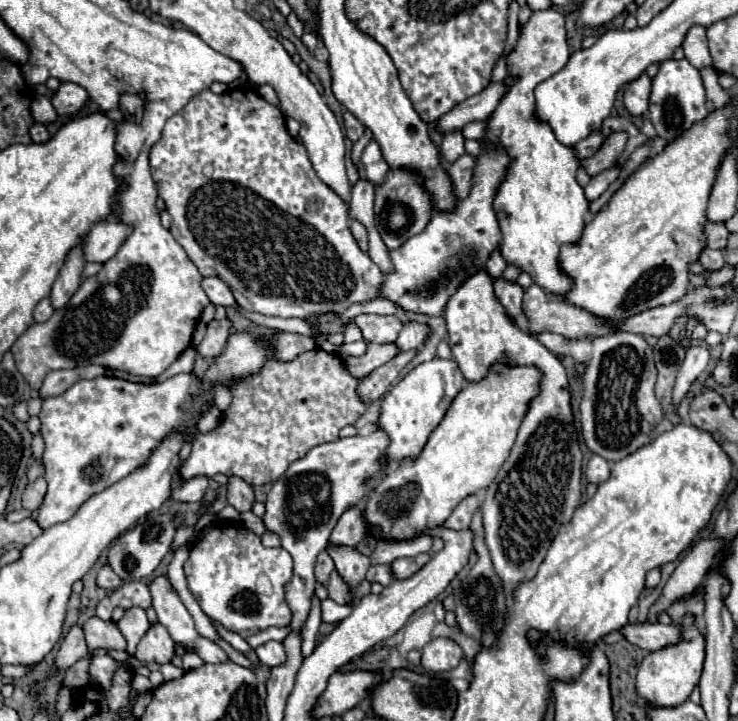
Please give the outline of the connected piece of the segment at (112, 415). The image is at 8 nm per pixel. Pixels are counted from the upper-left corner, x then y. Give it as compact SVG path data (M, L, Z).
M192 373L174 375L164 383L130 383L118 377L96 377L92 381L78 381L66 393L48 397L42 403L40 423L46 443L44 465L48 491L38 509L36 523L48 529L56 523L68 521L80 505L132 473L150 449L162 441L162 433L190 421L190 413L202 405L202 389Z

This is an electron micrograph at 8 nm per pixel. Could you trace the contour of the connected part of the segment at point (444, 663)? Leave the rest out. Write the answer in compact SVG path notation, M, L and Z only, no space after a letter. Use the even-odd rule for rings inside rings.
M432 639L422 649L422 667L428 673L442 673L454 669L462 659L462 649L450 639Z

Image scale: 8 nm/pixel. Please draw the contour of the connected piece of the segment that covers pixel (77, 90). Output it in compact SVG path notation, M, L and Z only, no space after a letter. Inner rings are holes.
M62 83L52 97L52 103L60 117L72 117L90 103L88 93L76 83Z

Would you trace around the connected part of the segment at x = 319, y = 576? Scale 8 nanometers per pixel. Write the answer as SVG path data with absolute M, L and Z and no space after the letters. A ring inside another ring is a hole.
M322 551L318 555L318 561L316 561L316 581L322 583L322 585L326 585L332 571L334 571L334 561L328 555L328 551Z

